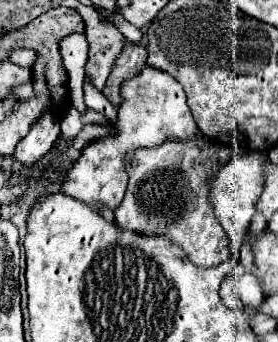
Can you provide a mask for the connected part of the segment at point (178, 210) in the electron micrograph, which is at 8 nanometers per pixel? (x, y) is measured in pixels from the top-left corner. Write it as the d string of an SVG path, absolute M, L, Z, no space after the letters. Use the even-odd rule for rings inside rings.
M207 136L203 140L165 142L157 148L139 148L127 154L125 168L129 186L125 200L115 210L115 224L119 230L139 234L163 234L175 242L199 266L217 266L229 256L229 242L215 220L211 204L207 202L207 182L215 172L235 158L235 150L219 146Z

